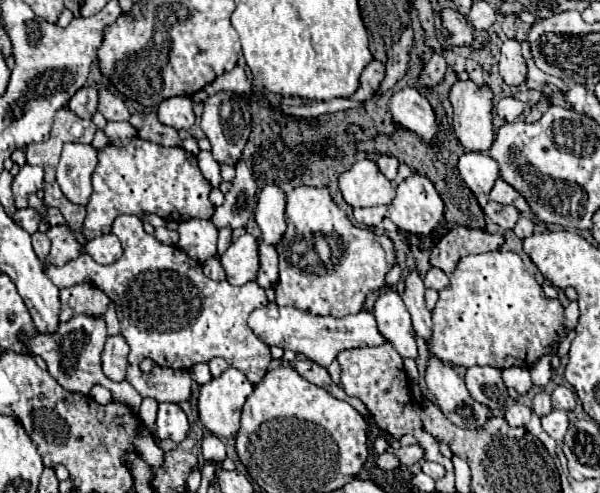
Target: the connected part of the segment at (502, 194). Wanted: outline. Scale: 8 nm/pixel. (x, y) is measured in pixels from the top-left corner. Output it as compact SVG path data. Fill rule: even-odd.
M497 179L497 181L495 181L495 185L493 185L491 193L489 193L489 201L513 205L513 207L517 207L517 211L521 211L521 213L527 213L527 211L529 211L527 201L525 201L509 183L505 183L503 179Z

